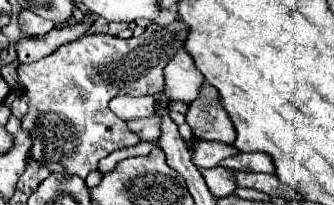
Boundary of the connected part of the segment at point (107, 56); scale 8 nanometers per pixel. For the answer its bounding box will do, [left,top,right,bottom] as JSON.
[17,20,187,178]

